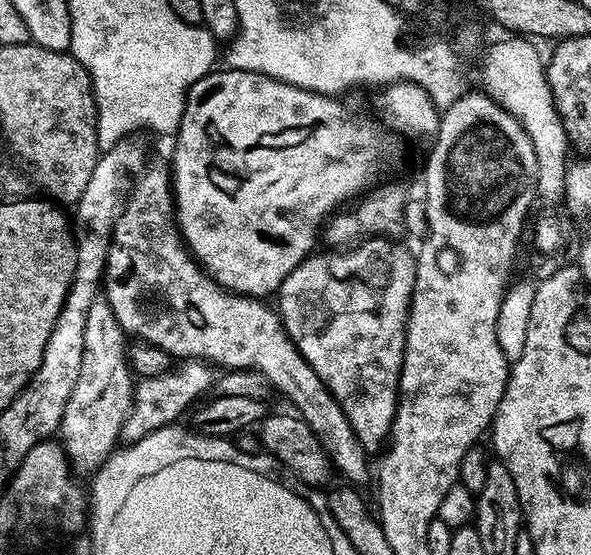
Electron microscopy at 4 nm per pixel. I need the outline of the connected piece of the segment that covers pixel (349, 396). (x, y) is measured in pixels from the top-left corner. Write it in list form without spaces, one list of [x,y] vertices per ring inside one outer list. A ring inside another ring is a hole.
[[[369,238],[360,241],[359,244],[349,247],[347,250],[328,250],[325,251],[325,256],[313,254],[302,261],[286,277],[278,293],[278,299],[280,299],[278,315],[280,321],[284,323],[284,328],[288,331],[288,337],[296,343],[296,348],[302,354],[302,358],[306,358],[306,362],[310,362],[310,366],[318,374],[318,378],[322,378],[322,382],[328,387],[332,397],[340,403],[350,426],[354,430],[354,434],[358,438],[358,442],[362,442],[364,451],[369,454],[379,453],[385,447],[386,441],[397,423],[396,395],[400,392],[400,372],[402,376],[405,371],[404,343],[408,333],[408,311],[412,309],[412,291],[416,281],[416,257],[413,249],[403,248],[402,245],[396,243],[400,242],[392,238]]]

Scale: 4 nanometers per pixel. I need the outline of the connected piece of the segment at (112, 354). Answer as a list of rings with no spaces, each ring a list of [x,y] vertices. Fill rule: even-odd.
[[[103,298],[90,302],[90,310],[86,313],[86,338],[82,342],[82,370],[78,374],[77,384],[74,385],[74,394],[70,394],[70,402],[66,402],[58,433],[59,443],[64,446],[64,453],[68,456],[73,472],[81,477],[85,476],[84,478],[99,472],[108,457],[116,451],[122,422],[126,422],[132,409],[134,377],[128,367],[128,348],[124,340],[126,341],[126,334],[121,330],[118,318],[114,318],[110,302]]]

